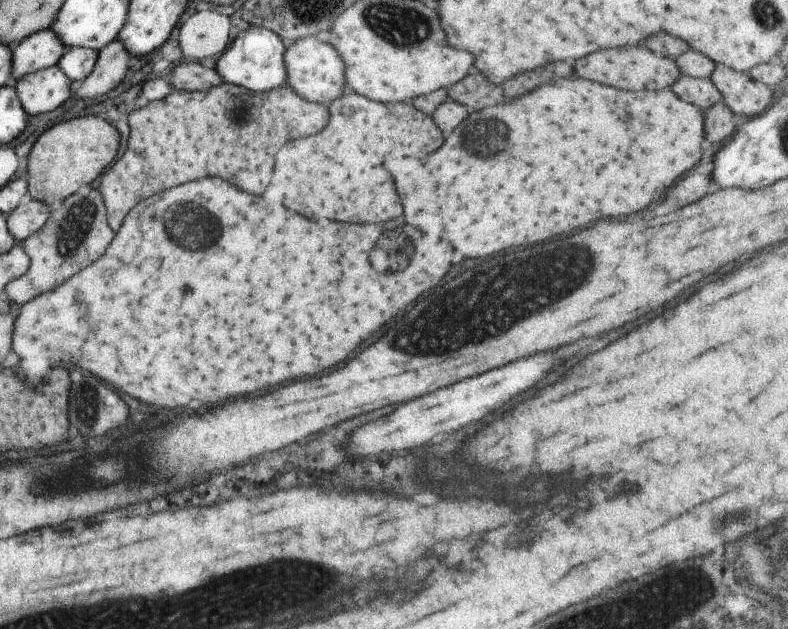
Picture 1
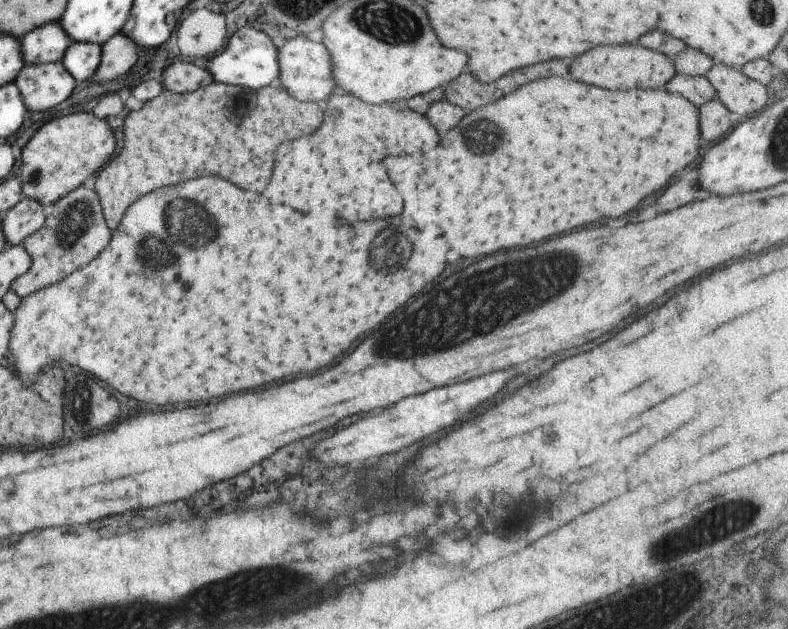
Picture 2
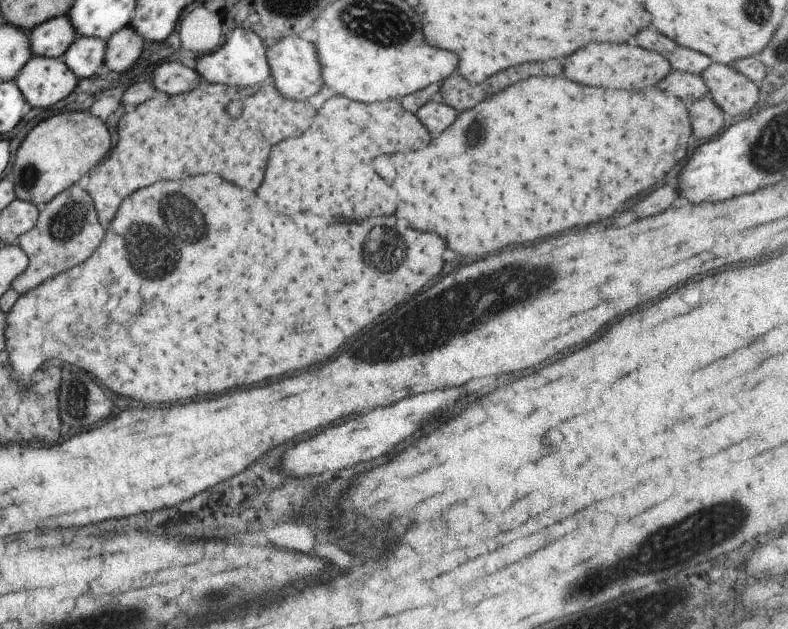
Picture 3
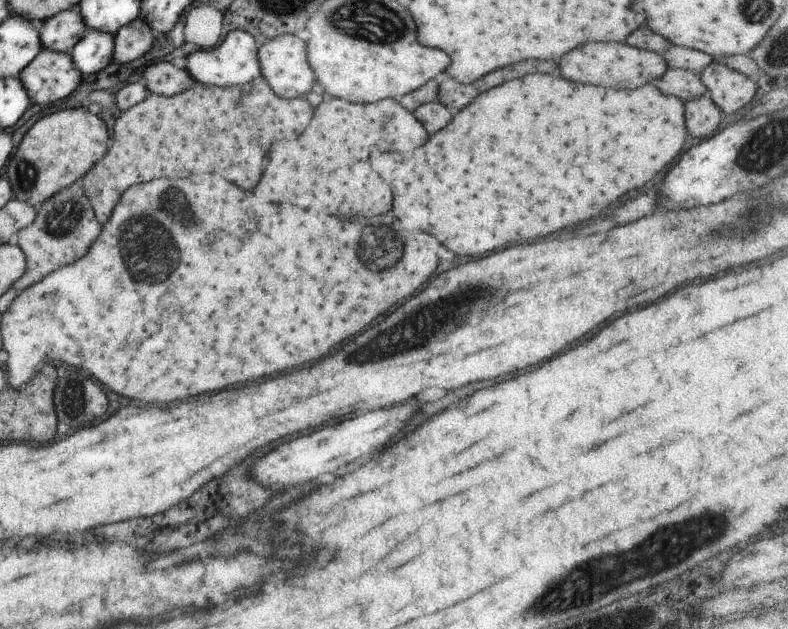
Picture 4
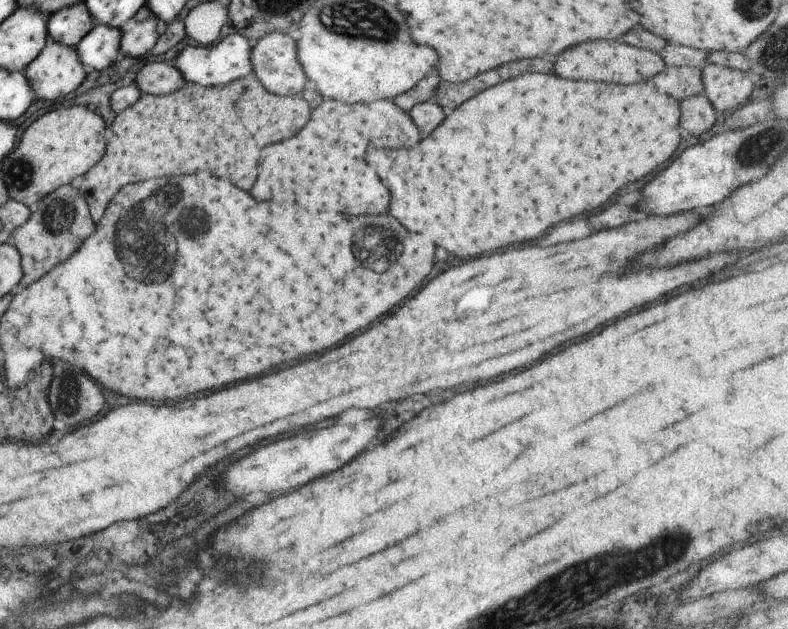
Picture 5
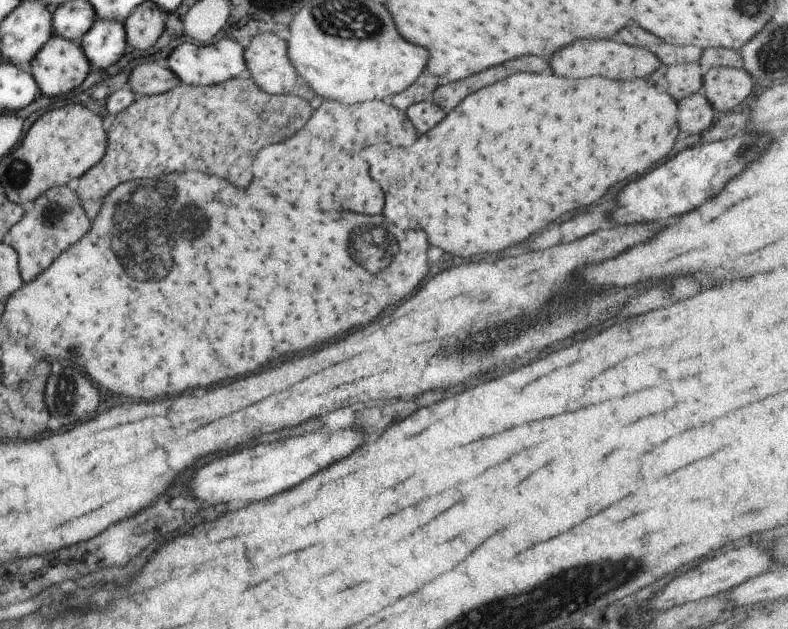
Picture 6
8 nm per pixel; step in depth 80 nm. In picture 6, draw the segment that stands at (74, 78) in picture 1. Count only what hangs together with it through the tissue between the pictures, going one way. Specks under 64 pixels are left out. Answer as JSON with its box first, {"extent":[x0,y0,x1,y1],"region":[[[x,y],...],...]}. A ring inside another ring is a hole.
{"extent":[80,18,129,69],"region":[[[97,18],[82,37],[80,46],[84,49],[92,69],[116,64],[129,50],[125,24]]]}

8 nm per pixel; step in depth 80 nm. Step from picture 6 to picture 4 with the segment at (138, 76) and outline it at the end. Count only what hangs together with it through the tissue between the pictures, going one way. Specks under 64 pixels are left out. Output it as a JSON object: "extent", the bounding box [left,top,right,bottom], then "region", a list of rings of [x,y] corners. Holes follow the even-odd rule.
{"extent":[142,62,194,96],"region":[[[156,62],[148,66],[143,70],[142,81],[150,92],[164,96],[174,96],[194,84],[188,70],[176,68],[171,62]]]}

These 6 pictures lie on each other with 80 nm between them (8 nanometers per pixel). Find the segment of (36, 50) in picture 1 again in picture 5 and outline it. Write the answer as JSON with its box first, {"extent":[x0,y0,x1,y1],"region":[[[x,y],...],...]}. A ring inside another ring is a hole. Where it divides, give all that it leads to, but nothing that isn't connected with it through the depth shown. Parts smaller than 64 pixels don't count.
{"extent":[48,1,94,47],"region":[[[84,1],[61,8],[48,16],[50,38],[75,47],[93,27],[94,20]]]}

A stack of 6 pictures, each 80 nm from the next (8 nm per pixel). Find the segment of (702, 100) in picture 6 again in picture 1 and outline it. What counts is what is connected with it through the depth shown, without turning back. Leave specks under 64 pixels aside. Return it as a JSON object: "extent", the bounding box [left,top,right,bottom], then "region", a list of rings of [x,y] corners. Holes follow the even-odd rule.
{"extent":[704,101,735,144],"region":[[[723,101],[713,104],[704,111],[704,128],[706,128],[706,140],[710,144],[724,143],[724,138],[728,138],[734,132],[735,120],[734,113],[724,104]]]}

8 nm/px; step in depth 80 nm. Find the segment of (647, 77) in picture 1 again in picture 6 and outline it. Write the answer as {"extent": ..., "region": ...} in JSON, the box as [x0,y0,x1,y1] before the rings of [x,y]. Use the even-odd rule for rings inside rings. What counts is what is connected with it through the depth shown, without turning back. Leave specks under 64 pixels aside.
{"extent":[550,40,660,80],"region":[[[576,40],[576,44],[568,44],[560,48],[550,60],[550,68],[556,76],[568,78],[590,78],[590,76],[604,76],[612,80],[634,80],[642,76],[650,76],[658,70],[660,62],[654,54],[644,48],[620,44],[616,40]]]}

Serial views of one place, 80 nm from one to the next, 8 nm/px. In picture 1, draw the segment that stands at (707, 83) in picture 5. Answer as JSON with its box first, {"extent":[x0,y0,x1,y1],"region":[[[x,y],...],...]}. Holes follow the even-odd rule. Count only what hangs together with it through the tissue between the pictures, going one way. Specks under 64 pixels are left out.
{"extent":[710,63,772,116],"region":[[[718,63],[710,80],[721,92],[724,104],[734,114],[756,116],[762,114],[772,102],[771,87],[755,81],[748,72],[743,73]]]}

